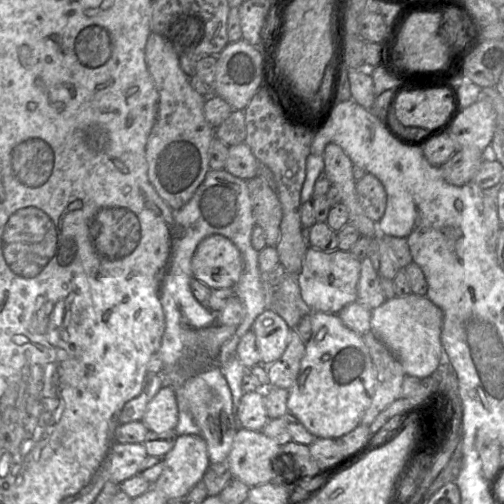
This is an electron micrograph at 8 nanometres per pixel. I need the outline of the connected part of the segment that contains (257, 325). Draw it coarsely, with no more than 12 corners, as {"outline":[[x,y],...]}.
{"outline":[[269,308],[255,319],[261,364],[282,356],[290,329]]}

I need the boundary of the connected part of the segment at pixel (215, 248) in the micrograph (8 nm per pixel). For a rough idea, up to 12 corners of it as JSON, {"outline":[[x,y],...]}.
{"outline":[[212,234],[192,257],[193,276],[210,289],[234,288],[244,260]]}

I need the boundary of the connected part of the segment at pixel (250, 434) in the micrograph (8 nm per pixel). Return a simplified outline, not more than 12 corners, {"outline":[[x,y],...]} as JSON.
{"outline":[[240,427],[227,457],[232,478],[272,482],[280,448],[263,431]]}

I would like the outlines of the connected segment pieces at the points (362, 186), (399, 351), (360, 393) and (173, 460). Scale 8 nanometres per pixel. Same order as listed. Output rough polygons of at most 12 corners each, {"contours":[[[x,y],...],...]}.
{"contours":[[[366,173],[356,191],[366,216],[378,223],[387,205],[381,181]],[[413,293],[372,310],[371,332],[407,376],[444,361],[443,312]],[[310,311],[287,408],[316,438],[361,424],[376,389],[362,335]],[[179,435],[152,486],[183,500],[209,466],[204,438]]]}

